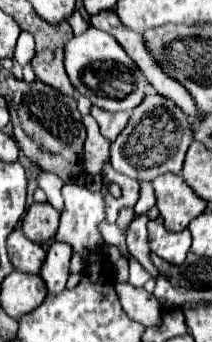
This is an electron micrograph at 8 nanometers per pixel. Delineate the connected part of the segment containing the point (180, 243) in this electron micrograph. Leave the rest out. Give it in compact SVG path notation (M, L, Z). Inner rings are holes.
M158 217L154 221L148 221L148 241L150 241L150 249L158 257L162 257L172 265L182 265L190 249L190 231L184 229L172 233L164 227L162 217Z

